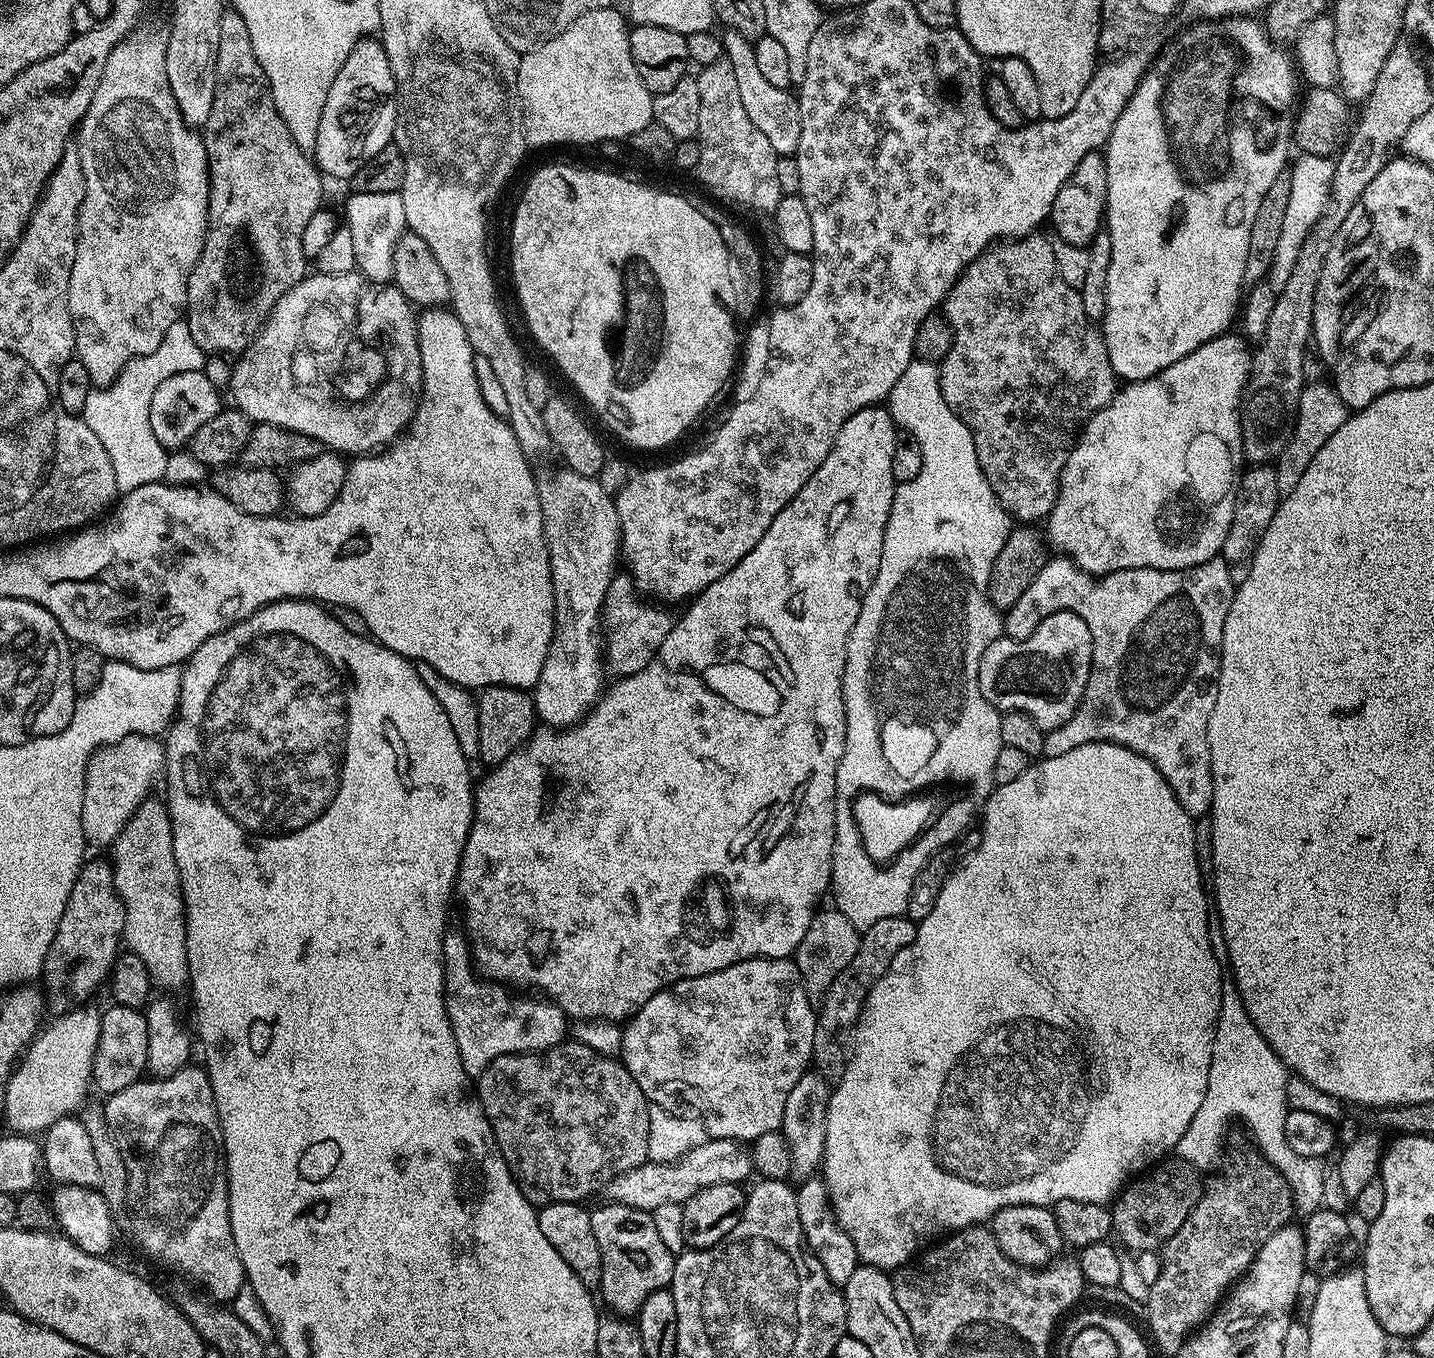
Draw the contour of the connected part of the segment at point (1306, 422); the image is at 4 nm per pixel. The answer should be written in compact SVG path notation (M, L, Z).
M1305 383L1302 394L1298 398L1298 410L1296 411L1296 425L1292 431L1290 442L1286 442L1286 450L1274 462L1276 477L1278 478L1278 494L1281 498L1288 496L1294 486L1298 486L1298 481L1302 479L1302 474L1306 466L1310 466L1314 454L1338 434L1338 430L1347 422L1350 409L1342 402L1342 398L1332 387L1331 383L1312 384Z

